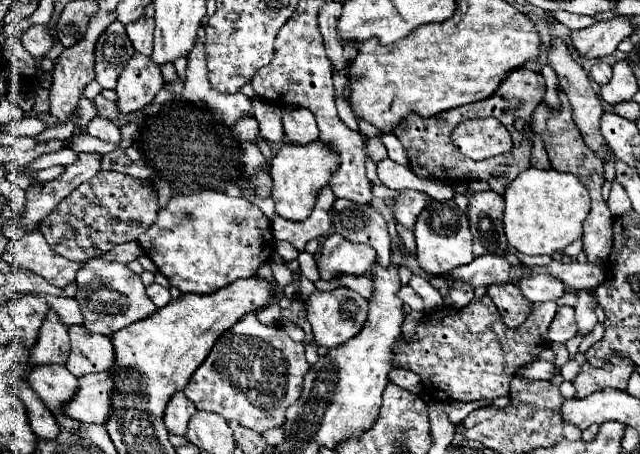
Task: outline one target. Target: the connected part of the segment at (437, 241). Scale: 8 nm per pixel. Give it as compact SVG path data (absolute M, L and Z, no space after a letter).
M430 201L428 207L418 215L416 227L416 257L424 271L432 275L446 275L454 267L468 265L474 259L472 253L472 233L468 227L466 213L454 201Z

